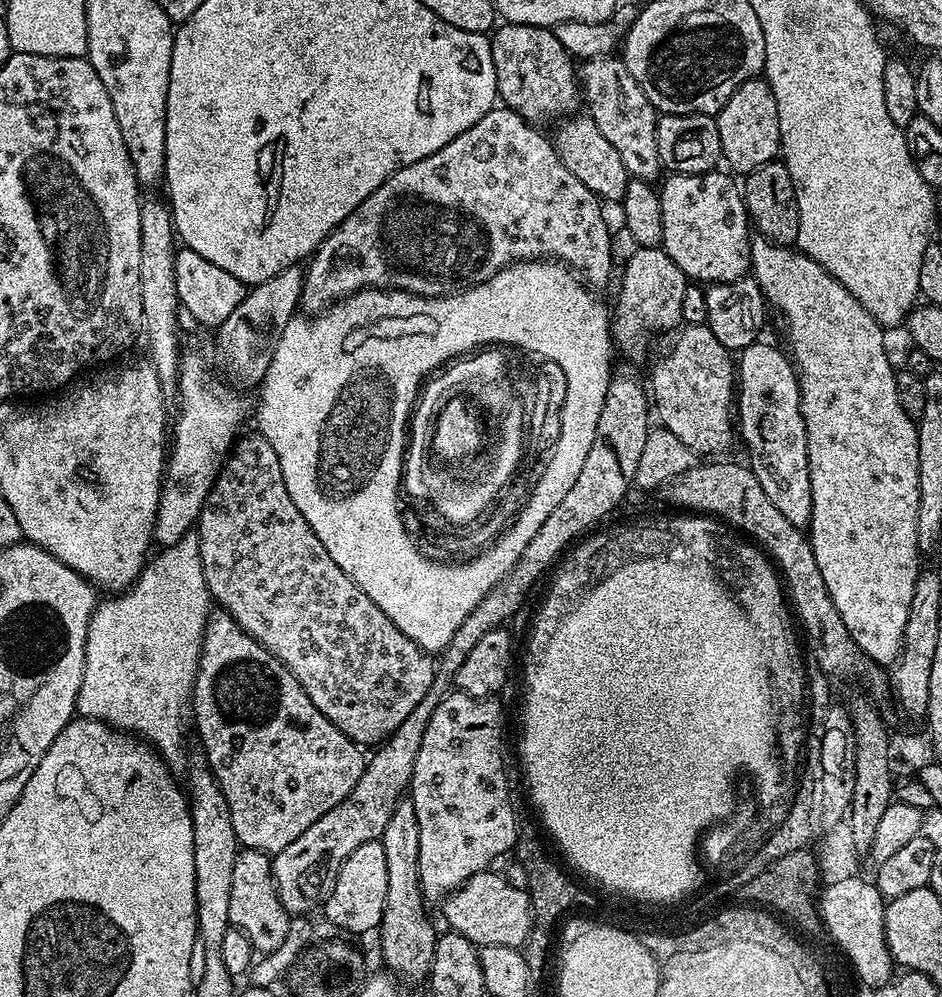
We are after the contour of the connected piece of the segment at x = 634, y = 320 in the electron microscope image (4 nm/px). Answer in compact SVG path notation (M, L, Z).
M637 247L635 249L636 253L633 254L632 257L629 258L628 261L624 264L624 277L620 280L620 297L616 300L616 312L614 308L614 315L610 320L610 327L612 329L612 338L615 344L615 347L618 349L619 355L620 352L624 356L629 356L632 360L640 360L644 355L648 352L648 347L652 344L652 335L655 332L668 332L671 333L673 330L679 329L682 324L682 294L686 294L686 286L690 282L688 277L685 276L682 269L676 265L674 262L674 258L670 258L667 254L664 253L663 247L658 248L642 248Z

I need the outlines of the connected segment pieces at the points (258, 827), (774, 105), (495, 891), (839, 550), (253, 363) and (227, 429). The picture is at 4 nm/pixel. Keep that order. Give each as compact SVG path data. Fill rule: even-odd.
M223 610L213 611L208 618L204 641L200 647L200 665L196 667L196 683L192 690L190 712L194 717L194 728L196 724L196 732L200 735L201 742L204 743L202 751L230 806L230 822L234 822L236 843L244 848L253 848L269 854L286 850L286 846L290 846L290 842L294 842L294 838L302 838L302 834L306 834L306 830L310 830L310 826L314 826L314 822L318 822L318 818L322 818L322 814L326 814L326 810L334 810L334 806L338 806L344 801L346 794L350 794L350 790L354 790L358 778L362 778L364 773L365 753L360 753L363 751L358 745L346 734L342 734L342 730L338 730L338 726L334 726L327 720L322 714L322 710L318 710L318 706L314 706L314 702L310 702L306 690L302 690L298 678L294 678L294 674L290 674L288 667L274 654L270 654L270 650L263 648L250 634L242 631L238 622L234 622L232 617Z
M757 78L742 82L742 86L738 86L734 94L730 94L730 102L722 106L722 110L715 118L720 139L720 154L723 163L728 163L727 167L733 173L753 172L758 170L758 166L766 166L780 156L778 102L774 102L774 94L767 80Z
M494 870L472 875L462 888L457 888L443 901L442 909L444 908L448 922L447 927L479 947L500 945L512 948L513 888L501 873Z
M756 234L752 237L751 275L758 282L765 301L772 304L784 315L784 328L788 331L788 348L790 359L796 369L800 382L800 409L806 422L806 446L810 458L810 494L812 495L812 521L809 522L806 535L812 543L814 562L818 562L818 571L822 574L822 582L826 582L826 590L834 598L834 606L838 606L838 614L842 614L842 622L846 622L846 630L854 638L854 642L873 662L881 666L891 666L900 657L900 647L904 641L906 630L906 614L910 614L910 598L914 598L914 582L922 571L920 559L922 553L916 546L916 523L918 522L918 434L916 421L911 420L902 410L902 402L898 398L896 385L897 369L892 369L892 360L888 357L888 348L884 345L885 329L867 312L814 258L807 256L792 246L781 246L765 240Z
M292 264L286 270L274 274L274 278L266 278L266 282L251 285L245 291L242 302L238 302L234 314L230 314L230 318L220 324L220 352L224 355L233 378L237 380L237 385L256 386L263 381L274 358L274 350L282 338L282 330L286 330L300 308L304 273L305 269L300 264Z
M185 351L180 358L180 379L178 381L178 405L180 413L174 416L176 429L170 432L170 451L166 456L164 479L160 486L160 501L156 515L156 531L154 540L157 545L167 546L181 540L188 532L193 531L194 525L200 519L200 511L218 478L224 465L224 459L232 450L241 431L240 423L249 419L248 400L235 392L235 387L224 388L212 377L208 364L196 352Z

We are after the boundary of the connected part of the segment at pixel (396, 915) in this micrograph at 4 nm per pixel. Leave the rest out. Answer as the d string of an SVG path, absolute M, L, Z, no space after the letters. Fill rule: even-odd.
M401 798L394 806L394 810L390 814L390 822L386 822L386 830L380 835L380 841L386 850L386 906L378 929L380 952L384 955L385 962L388 963L386 968L389 973L395 974L405 981L423 981L432 971L438 929L428 921L427 910L429 911L429 909L426 907L424 892L420 889L420 879L418 878L418 814L414 810L411 799Z

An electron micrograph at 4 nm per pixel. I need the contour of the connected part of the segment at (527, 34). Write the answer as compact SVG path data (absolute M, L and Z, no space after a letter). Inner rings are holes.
M504 22L491 33L490 39L496 75L494 88L504 99L501 100L503 107L513 108L529 122L556 122L573 115L579 109L576 107L581 107L582 85L577 65L558 42L553 29Z

